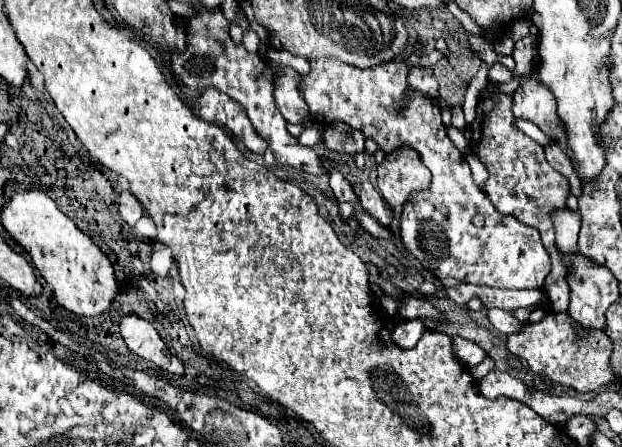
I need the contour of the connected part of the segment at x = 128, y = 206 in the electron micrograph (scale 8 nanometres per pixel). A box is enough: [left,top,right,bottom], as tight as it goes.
[117,192,145,226]

